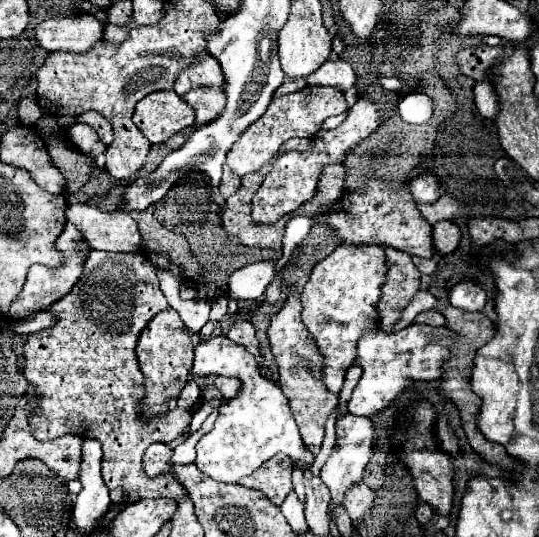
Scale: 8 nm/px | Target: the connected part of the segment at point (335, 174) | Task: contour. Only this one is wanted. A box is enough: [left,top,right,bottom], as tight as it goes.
[299,163,345,216]

